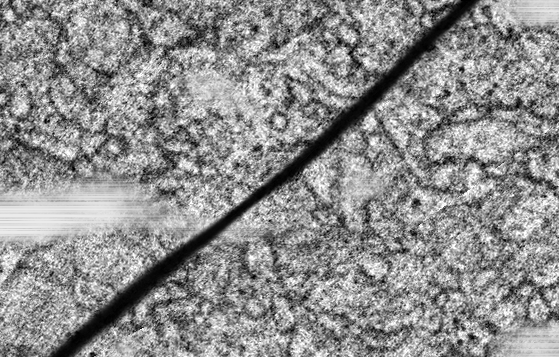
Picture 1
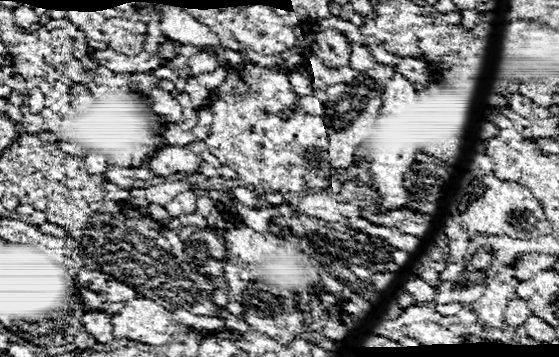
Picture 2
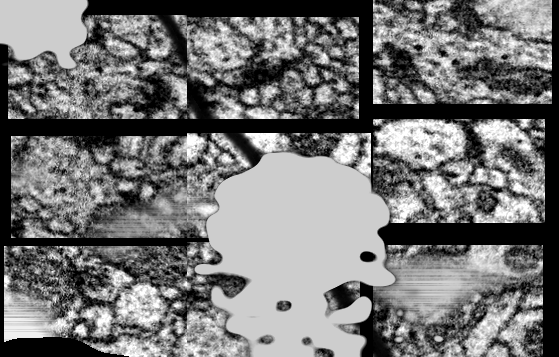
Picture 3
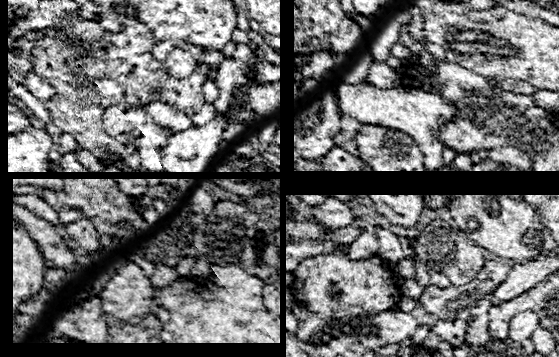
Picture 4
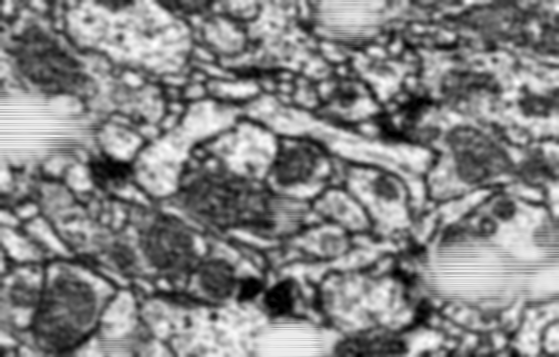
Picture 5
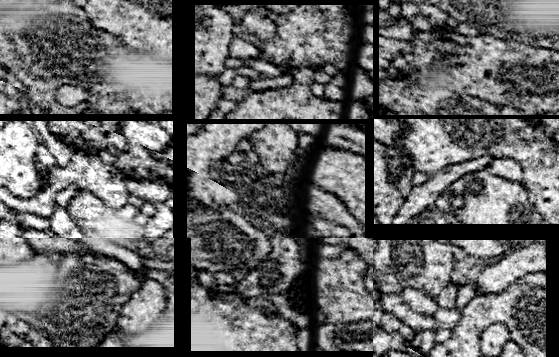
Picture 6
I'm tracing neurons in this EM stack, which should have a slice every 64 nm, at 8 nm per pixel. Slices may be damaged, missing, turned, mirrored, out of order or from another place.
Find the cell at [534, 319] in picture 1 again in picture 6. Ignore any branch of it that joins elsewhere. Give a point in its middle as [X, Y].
[493, 338]

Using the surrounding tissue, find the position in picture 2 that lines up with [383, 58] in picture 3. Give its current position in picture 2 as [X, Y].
[417, 59]

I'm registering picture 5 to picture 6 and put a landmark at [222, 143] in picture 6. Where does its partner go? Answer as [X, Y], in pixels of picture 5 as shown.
[189, 147]

